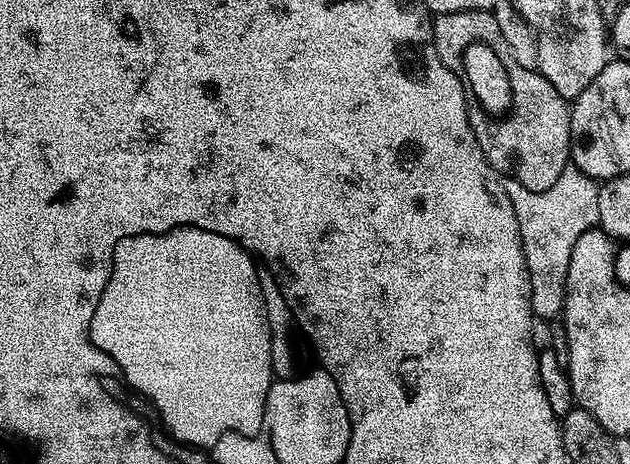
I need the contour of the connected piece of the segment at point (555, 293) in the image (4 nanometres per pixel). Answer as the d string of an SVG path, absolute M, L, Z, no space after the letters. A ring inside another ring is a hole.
M576 165L565 166L563 175L547 187L547 191L531 191L513 177L501 181L511 207L515 207L515 219L519 223L519 235L523 243L523 255L531 279L531 307L534 318L552 322L562 316L565 307L565 284L571 267L571 250L579 235L598 228L599 185L593 178L583 175Z

